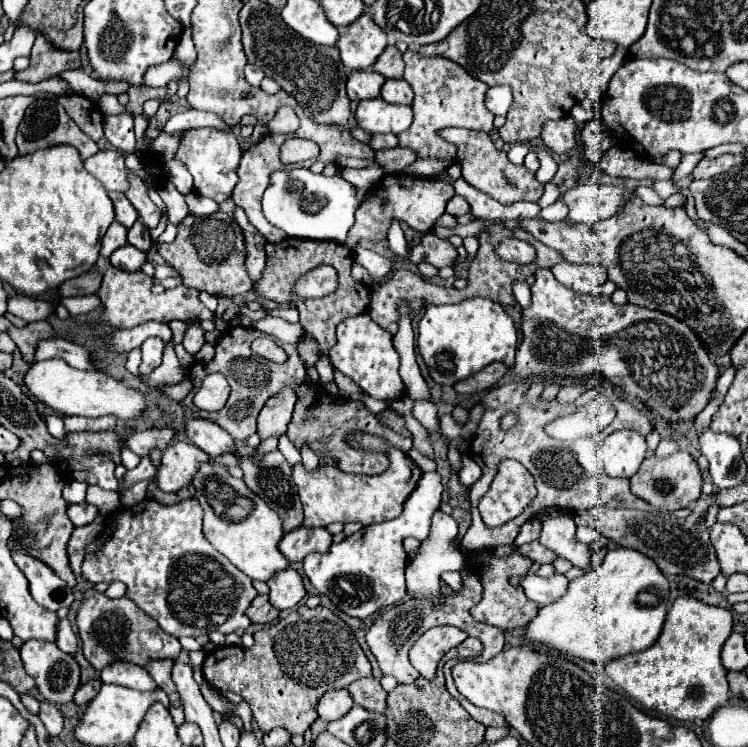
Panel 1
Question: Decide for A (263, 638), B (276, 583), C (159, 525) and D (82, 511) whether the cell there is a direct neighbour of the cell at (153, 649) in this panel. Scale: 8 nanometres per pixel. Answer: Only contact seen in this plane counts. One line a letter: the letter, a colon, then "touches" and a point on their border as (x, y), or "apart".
A: apart
B: apart
C: touches (151, 617)
D: apart

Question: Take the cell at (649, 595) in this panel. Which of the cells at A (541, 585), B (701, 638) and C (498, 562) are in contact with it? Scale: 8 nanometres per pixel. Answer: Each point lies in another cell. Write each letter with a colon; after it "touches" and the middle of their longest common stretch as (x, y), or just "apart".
A: touches (557, 598)
B: touches (650, 645)
C: touches (533, 618)

